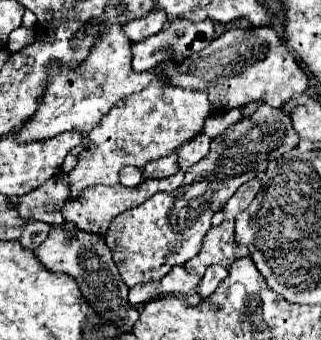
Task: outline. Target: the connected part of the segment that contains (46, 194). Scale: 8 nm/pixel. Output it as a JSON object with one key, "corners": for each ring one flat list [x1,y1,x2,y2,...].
{"corners":[[57,175,49,179,49,183,43,183,35,191,19,197,17,213,21,213,23,219,61,225,61,221,65,221,61,215,65,195,69,195,69,177]]}

